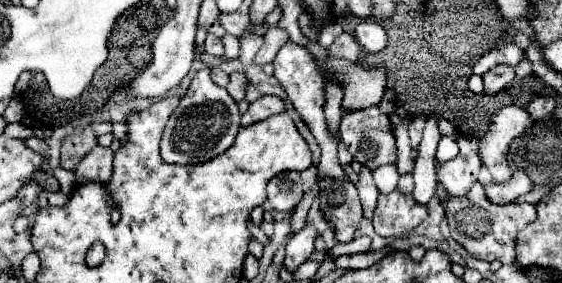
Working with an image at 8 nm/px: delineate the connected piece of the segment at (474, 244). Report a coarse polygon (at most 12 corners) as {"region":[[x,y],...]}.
{"region":[[477,181],[441,205],[451,237],[475,259],[515,259],[529,203],[493,205]]}

